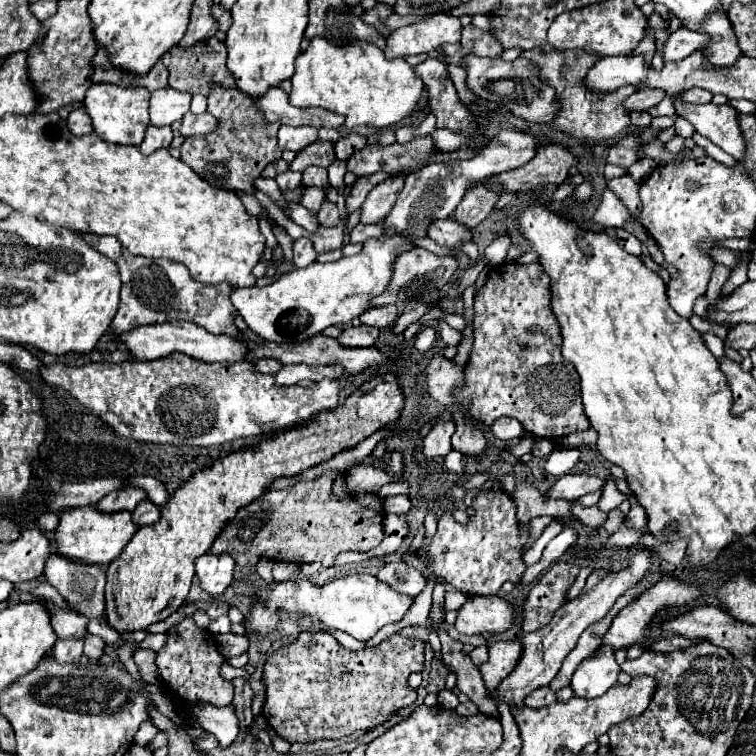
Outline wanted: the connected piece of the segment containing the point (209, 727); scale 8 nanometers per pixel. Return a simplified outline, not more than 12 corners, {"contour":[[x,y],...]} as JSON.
{"contour":[[195,705],[189,715],[229,747],[239,733],[235,705]]}

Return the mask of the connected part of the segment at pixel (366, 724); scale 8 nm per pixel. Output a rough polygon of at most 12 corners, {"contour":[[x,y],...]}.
{"contour":[[301,631],[265,663],[289,743],[369,731],[415,703],[421,639],[349,651]]}

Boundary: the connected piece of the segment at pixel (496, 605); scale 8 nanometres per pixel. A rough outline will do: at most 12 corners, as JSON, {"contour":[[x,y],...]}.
{"contour":[[467,597],[455,629],[497,633],[513,625],[513,607],[501,597]]}

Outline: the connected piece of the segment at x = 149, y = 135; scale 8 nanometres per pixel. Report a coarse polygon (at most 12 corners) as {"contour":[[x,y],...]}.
{"contour":[[147,127],[139,145],[143,155],[169,147],[171,127]]}

